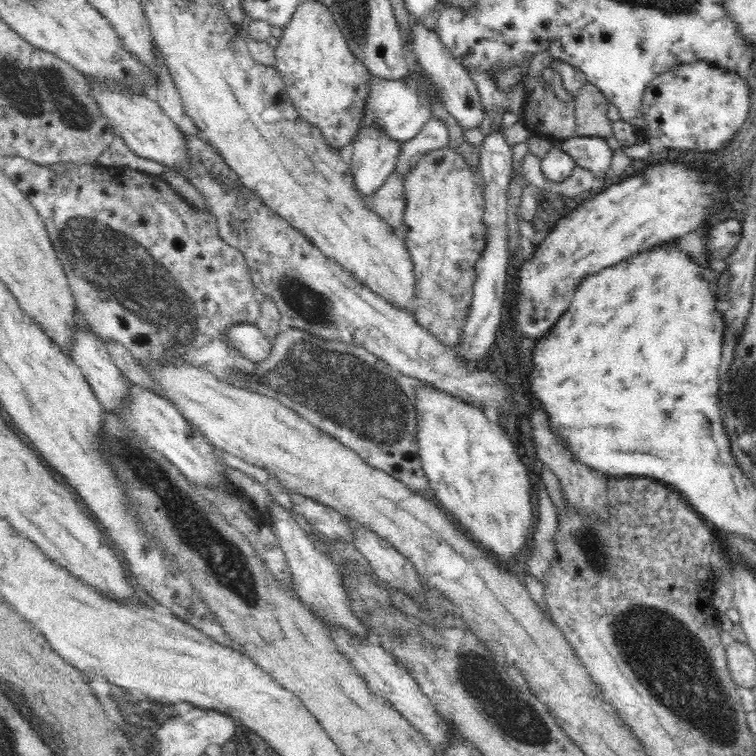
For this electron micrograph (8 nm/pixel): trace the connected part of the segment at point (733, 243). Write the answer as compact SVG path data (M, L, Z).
M728 219L718 226L714 226L707 234L710 240L707 241L707 252L716 251L729 257L738 248L738 244L744 238L744 227L740 219Z

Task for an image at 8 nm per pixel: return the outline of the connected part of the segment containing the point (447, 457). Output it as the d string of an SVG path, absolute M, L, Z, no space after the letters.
M424 382L415 383L413 392L419 455L433 488L432 496L488 551L505 563L513 562L514 555L525 550L532 518L529 475L515 447L491 415L460 397Z

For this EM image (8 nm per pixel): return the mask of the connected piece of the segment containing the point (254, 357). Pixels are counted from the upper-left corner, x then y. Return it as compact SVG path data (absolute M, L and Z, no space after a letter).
M238 324L231 331L231 340L255 364L266 363L273 352L273 342L256 325Z

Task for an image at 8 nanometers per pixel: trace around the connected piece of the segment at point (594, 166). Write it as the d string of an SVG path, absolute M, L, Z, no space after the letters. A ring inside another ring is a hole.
M578 136L572 139L553 140L552 144L558 150L572 155L580 168L587 168L593 174L605 174L609 171L613 150L607 138L602 136Z

